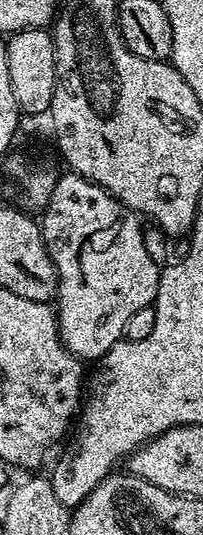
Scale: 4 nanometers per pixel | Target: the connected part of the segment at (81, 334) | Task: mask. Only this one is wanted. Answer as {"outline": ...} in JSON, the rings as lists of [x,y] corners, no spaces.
{"outline":[[[69,170],[59,175],[50,203],[41,213],[42,237],[58,271],[58,332],[62,336],[62,345],[83,362],[101,361],[106,351],[125,337],[128,318],[151,307],[158,293],[160,264],[150,257],[146,236],[138,220],[139,217],[112,193],[104,191],[99,184],[94,184],[80,173]]]}

